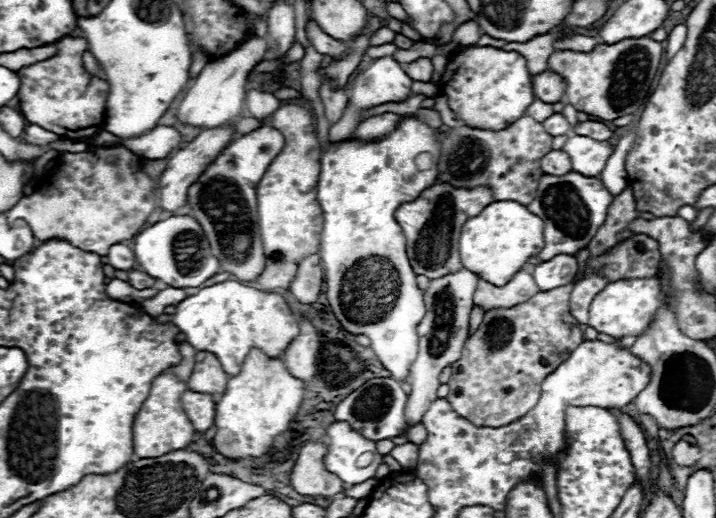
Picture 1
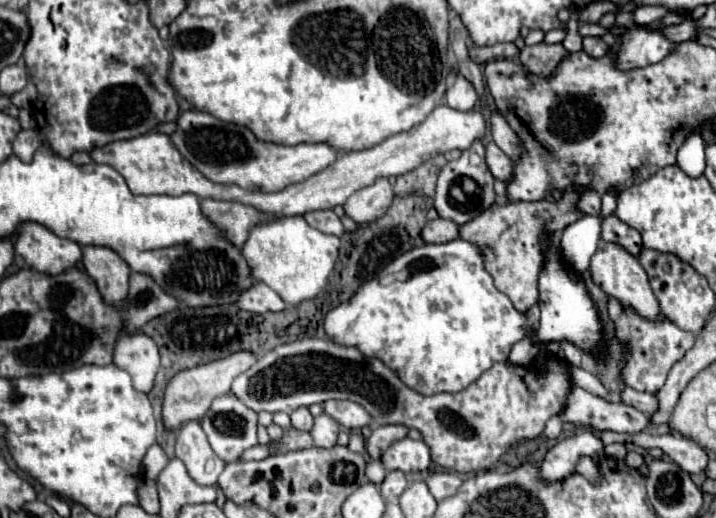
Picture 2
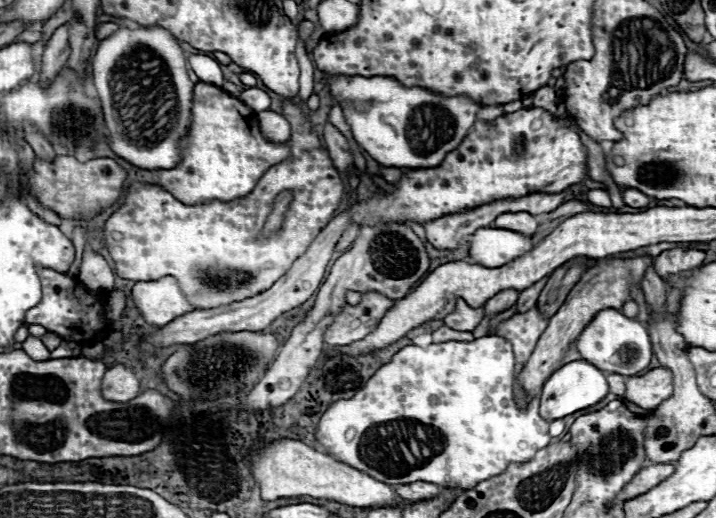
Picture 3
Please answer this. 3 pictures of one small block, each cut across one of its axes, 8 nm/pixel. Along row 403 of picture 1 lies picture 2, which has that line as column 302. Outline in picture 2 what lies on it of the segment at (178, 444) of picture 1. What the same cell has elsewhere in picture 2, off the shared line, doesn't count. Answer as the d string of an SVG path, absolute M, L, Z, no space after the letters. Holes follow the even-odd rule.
M186 110L178 116L176 132L170 134L170 142L174 144L174 148L178 148L178 152L182 152L182 158L186 162L190 162L198 172L202 172L202 176L206 176L210 182L222 184L222 186L236 184L250 192L280 192L280 190L288 188L290 184L302 182L302 180L322 172L326 166L330 166L336 160L336 150L330 148L328 144L278 146L278 144L270 144L270 142L258 142L250 130L240 128L236 124L222 122L222 120L214 118L212 114L200 112L200 110Z

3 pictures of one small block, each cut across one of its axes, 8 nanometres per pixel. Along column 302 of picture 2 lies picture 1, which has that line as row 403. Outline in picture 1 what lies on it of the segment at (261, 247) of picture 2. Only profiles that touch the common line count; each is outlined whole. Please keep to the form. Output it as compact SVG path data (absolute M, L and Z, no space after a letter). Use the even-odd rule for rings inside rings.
M256 348L250 350L250 354L244 360L242 372L228 380L226 392L218 400L216 420L214 420L218 432L214 436L214 448L220 454L224 454L226 458L246 458L246 456L258 458L260 454L266 454L268 448L272 446L274 436L282 434L288 428L288 424L292 422L292 418L298 414L298 406L302 402L302 388L304 388L304 382L294 378L288 372L282 358L270 358L262 350L256 350Z

